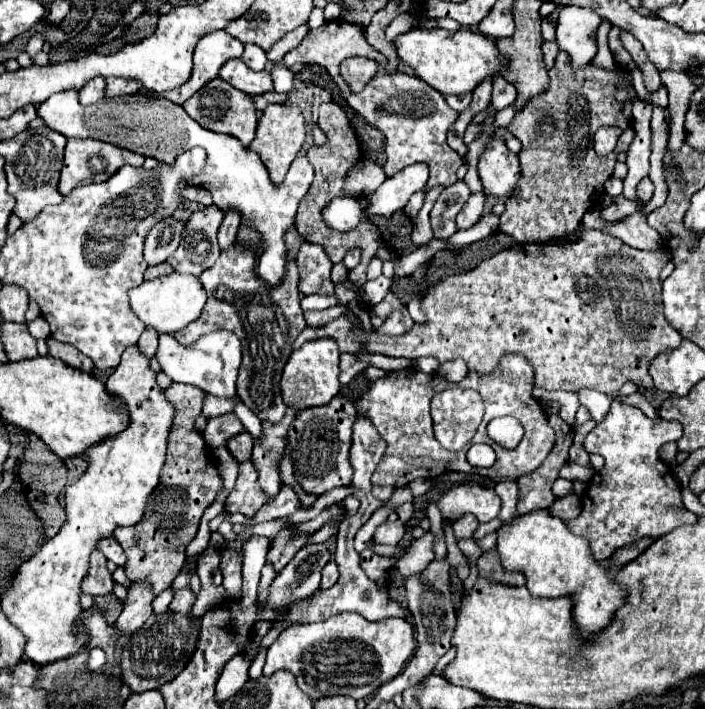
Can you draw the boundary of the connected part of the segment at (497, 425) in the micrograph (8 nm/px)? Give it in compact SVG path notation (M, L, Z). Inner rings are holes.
M501 416L489 422L489 438L503 448L517 448L523 438L523 428L515 418Z

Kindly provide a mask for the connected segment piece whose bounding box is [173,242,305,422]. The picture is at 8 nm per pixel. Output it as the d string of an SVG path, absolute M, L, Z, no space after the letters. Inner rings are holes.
M233 242L227 250L221 250L221 256L217 262L207 268L199 276L201 284L207 290L207 304L201 316L185 326L181 332L173 334L179 344L193 344L195 338L201 338L203 334L225 328L237 334L243 344L243 364L239 368L237 378L237 396L243 404L247 404L253 414L261 420L279 422L287 410L287 406L281 400L281 388L279 380L283 374L283 366L291 356L291 344L299 336L299 332L305 328L303 310L299 306L299 270L293 260L287 262L285 280L277 288L267 288L255 272L255 252L241 246L239 242Z

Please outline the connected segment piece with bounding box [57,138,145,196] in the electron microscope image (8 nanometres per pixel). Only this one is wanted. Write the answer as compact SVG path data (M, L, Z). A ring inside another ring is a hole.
M69 138L65 146L65 158L63 158L63 168L61 168L61 178L57 184L57 190L67 196L73 188L83 186L83 184L93 184L93 182L105 182L109 180L121 166L131 164L131 166L141 166L145 158L139 154L133 154L129 150L121 150L117 146L109 146L107 142L97 142L97 140L77 140Z

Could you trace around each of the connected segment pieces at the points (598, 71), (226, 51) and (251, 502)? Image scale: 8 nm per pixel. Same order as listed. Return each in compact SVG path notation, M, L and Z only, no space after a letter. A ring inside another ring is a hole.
M561 50L555 66L549 70L549 78L549 90L533 98L525 110L517 112L507 128L523 144L519 152L521 178L505 202L505 212L499 216L499 230L517 242L541 244L575 230L585 210L595 208L599 196L605 194L603 184L613 176L617 154L625 152L635 138L631 102L639 96L627 76L617 76L593 62L575 72L569 54ZM547 118L553 120L555 130L543 138L539 124ZM599 126L619 126L623 130L615 150L607 156L599 156L593 150L593 136Z
M225 30L205 34L195 48L195 66L193 66L193 76L185 86L179 86L177 90L169 90L161 96L169 98L173 104L183 106L185 100L189 100L199 88L203 88L207 82L219 76L219 68L231 60L231 58L241 58L243 54L243 44L237 42L233 36L229 36Z
M251 460L239 464L239 476L233 492L227 498L225 510L229 514L243 514L243 516L255 516L255 512L267 502L265 492L257 484L259 472Z

